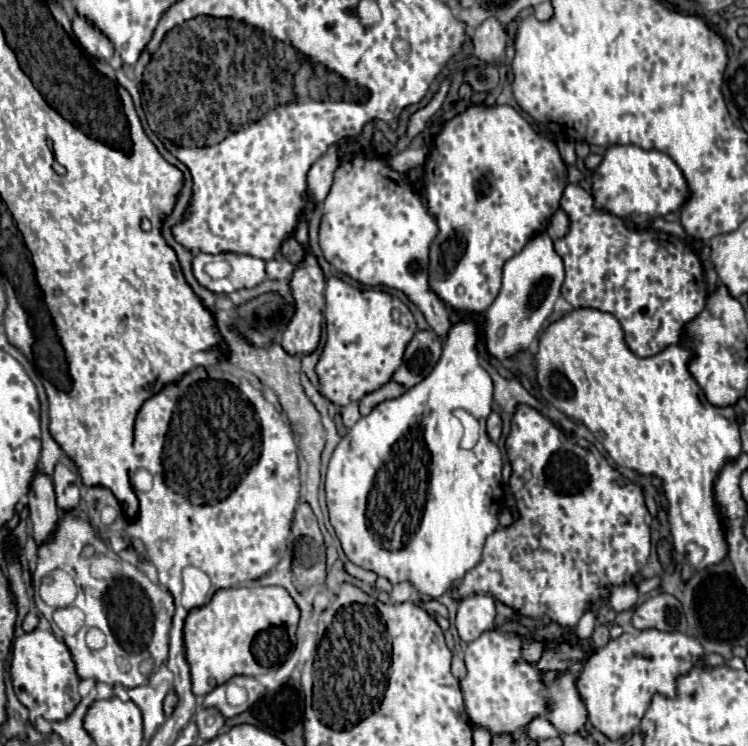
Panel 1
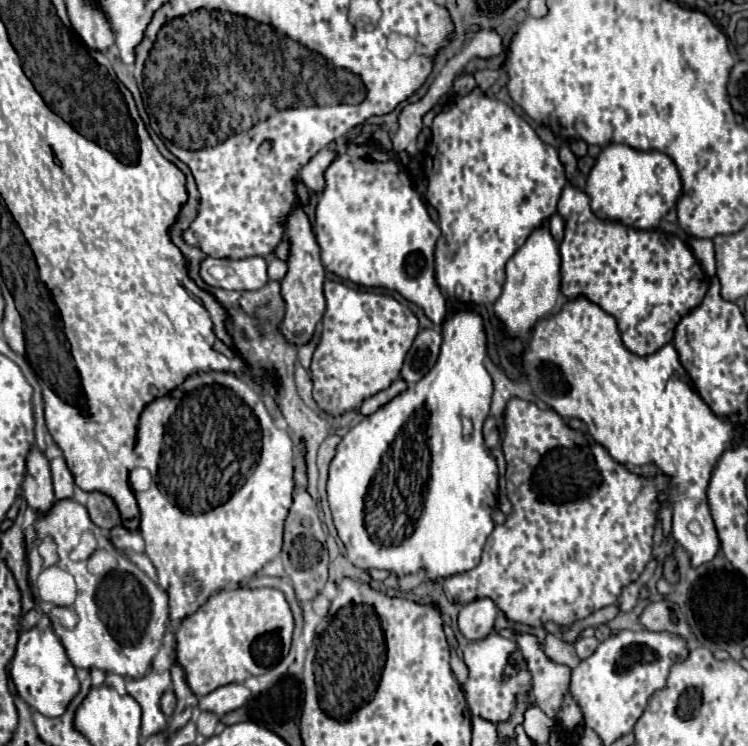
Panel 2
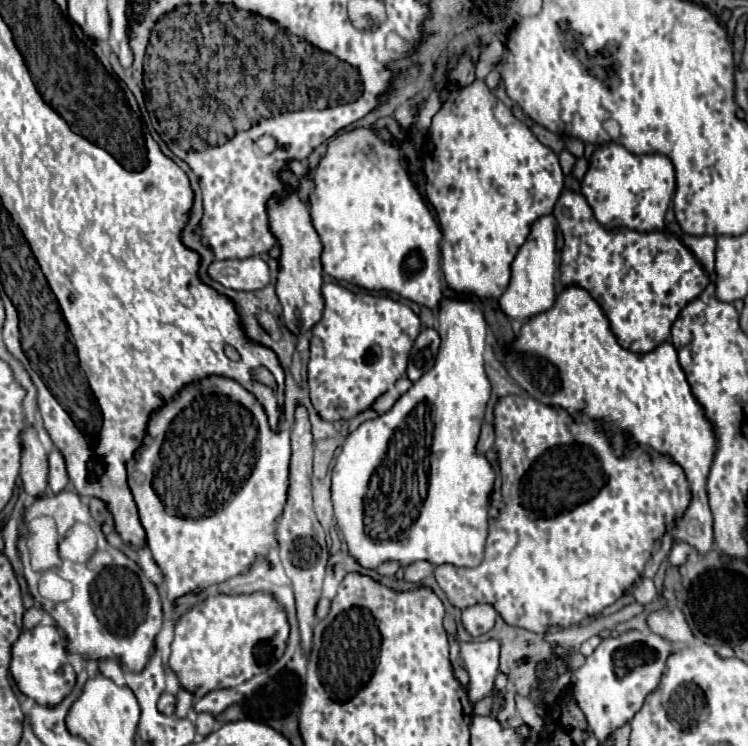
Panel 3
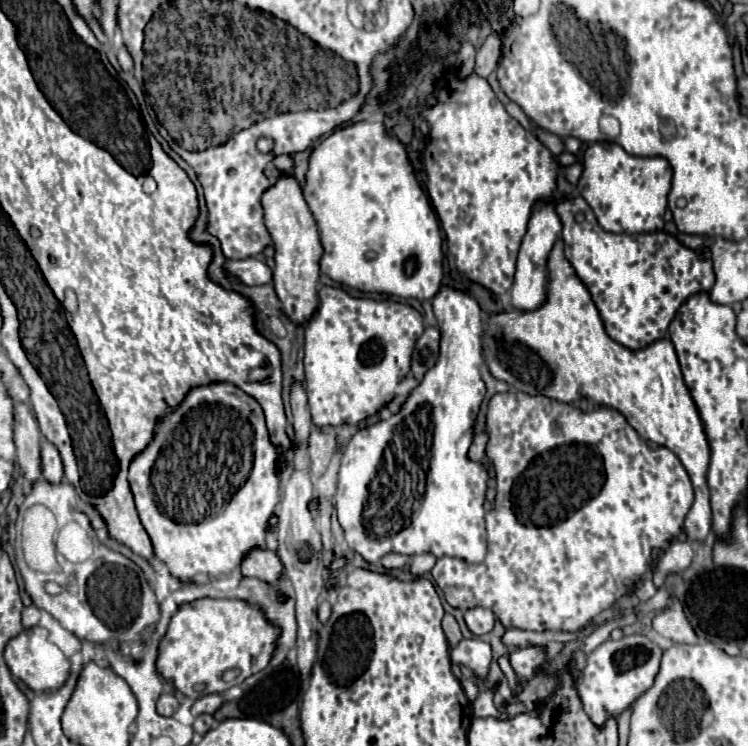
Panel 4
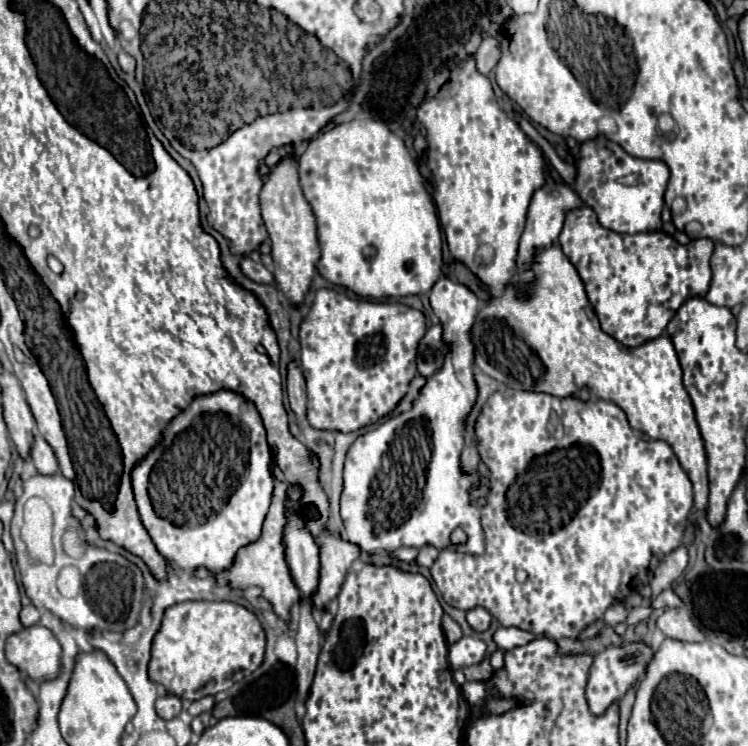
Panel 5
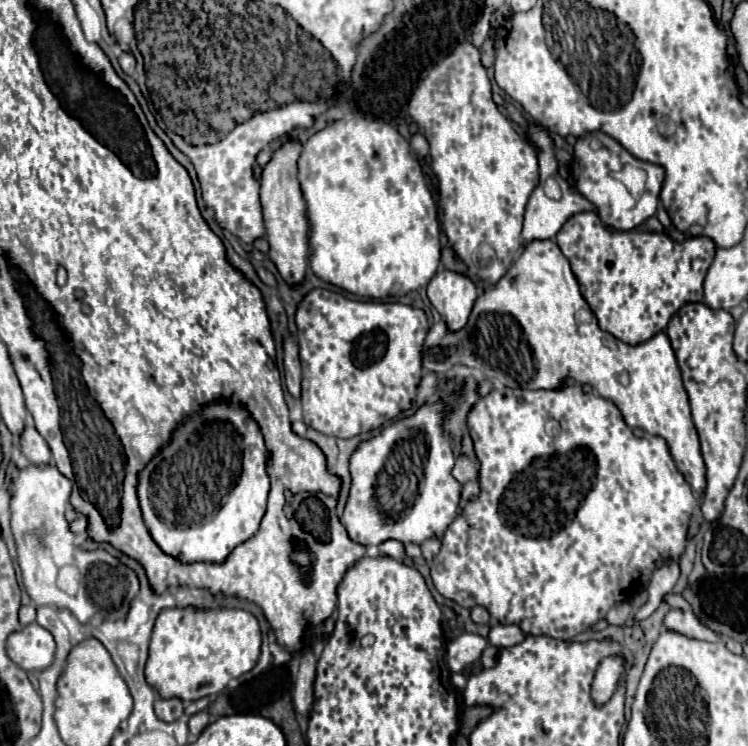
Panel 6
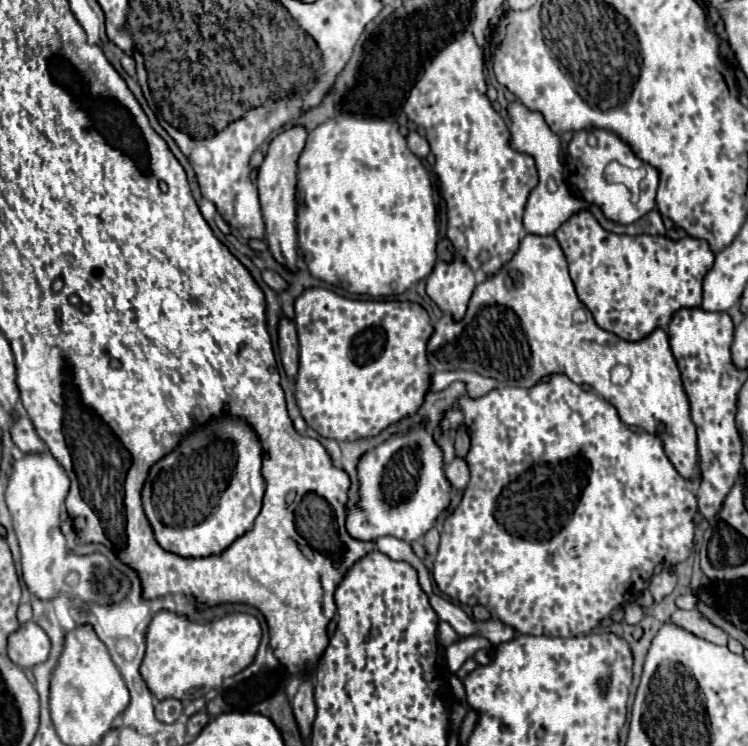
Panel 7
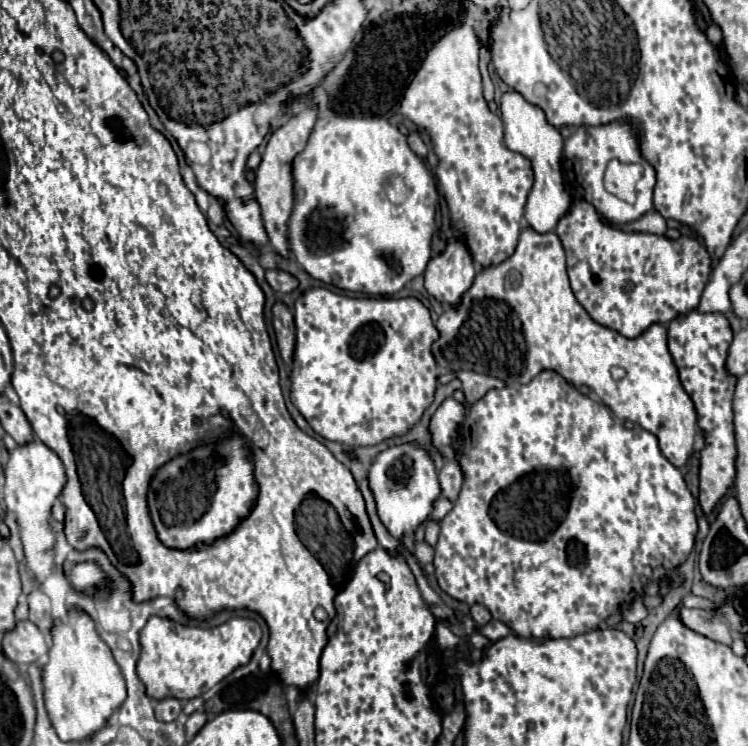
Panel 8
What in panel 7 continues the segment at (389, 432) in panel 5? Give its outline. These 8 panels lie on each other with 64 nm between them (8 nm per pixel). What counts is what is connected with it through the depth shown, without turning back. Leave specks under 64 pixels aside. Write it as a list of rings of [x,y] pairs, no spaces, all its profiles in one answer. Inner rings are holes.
[[[454,260],[450,264],[438,262],[432,270],[432,276],[426,280],[426,292],[430,300],[444,314],[452,314],[454,322],[462,322],[474,288],[474,272],[460,260]],[[420,422],[406,434],[394,434],[374,450],[364,452],[356,464],[360,498],[346,512],[348,534],[364,542],[376,542],[380,536],[396,536],[404,542],[424,538],[440,522],[444,510],[450,508],[452,484],[444,468],[442,448],[434,442],[426,422]]]

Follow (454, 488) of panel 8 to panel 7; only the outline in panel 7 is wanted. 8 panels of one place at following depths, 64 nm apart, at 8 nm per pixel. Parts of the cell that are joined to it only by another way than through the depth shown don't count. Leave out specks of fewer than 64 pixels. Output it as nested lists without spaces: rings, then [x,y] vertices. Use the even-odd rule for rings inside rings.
[[[454,458],[446,468],[446,476],[454,488],[464,488],[470,482],[470,468],[468,468],[466,460]]]

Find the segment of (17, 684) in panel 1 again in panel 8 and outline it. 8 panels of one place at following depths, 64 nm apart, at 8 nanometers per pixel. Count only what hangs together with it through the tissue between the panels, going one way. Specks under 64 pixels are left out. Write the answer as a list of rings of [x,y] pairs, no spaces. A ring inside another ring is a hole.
[[[30,620],[18,622],[12,632],[6,632],[2,646],[4,646],[4,654],[14,664],[38,662],[50,650],[48,642],[46,642],[46,636]]]

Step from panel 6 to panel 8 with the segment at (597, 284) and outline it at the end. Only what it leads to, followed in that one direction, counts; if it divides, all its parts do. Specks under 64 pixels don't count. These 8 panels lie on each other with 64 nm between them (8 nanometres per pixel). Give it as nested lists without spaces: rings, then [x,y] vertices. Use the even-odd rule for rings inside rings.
[[[574,200],[572,212],[568,212],[564,220],[560,220],[560,224],[556,226],[556,234],[566,250],[568,276],[574,296],[598,324],[616,330],[626,338],[636,338],[656,322],[666,324],[676,314],[698,308],[700,294],[712,270],[712,258],[706,252],[706,246],[698,238],[680,236],[678,240],[670,240],[666,236],[644,234],[644,232],[620,232],[616,228],[602,224],[594,206],[584,200]],[[626,284],[632,284],[628,292]]]

